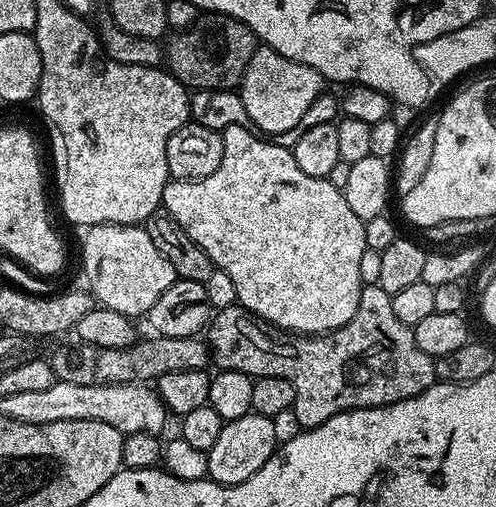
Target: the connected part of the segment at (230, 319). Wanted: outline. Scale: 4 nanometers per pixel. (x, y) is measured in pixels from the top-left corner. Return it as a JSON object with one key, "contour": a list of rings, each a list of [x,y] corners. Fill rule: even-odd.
{"contour":[[[377,285],[364,286],[359,295],[359,307],[355,307],[355,315],[351,315],[351,319],[343,327],[329,333],[298,335],[278,329],[276,325],[254,317],[248,309],[243,309],[238,304],[216,310],[207,326],[208,333],[207,344],[211,361],[214,366],[217,364],[218,370],[243,371],[254,379],[278,377],[287,379],[287,383],[295,387],[292,410],[299,419],[302,430],[314,429],[316,425],[327,423],[327,419],[340,413],[348,413],[350,409],[374,409],[380,405],[406,401],[427,391],[427,387],[437,381],[434,358],[419,351],[412,328],[395,319],[395,310],[391,308],[391,294]]]}

